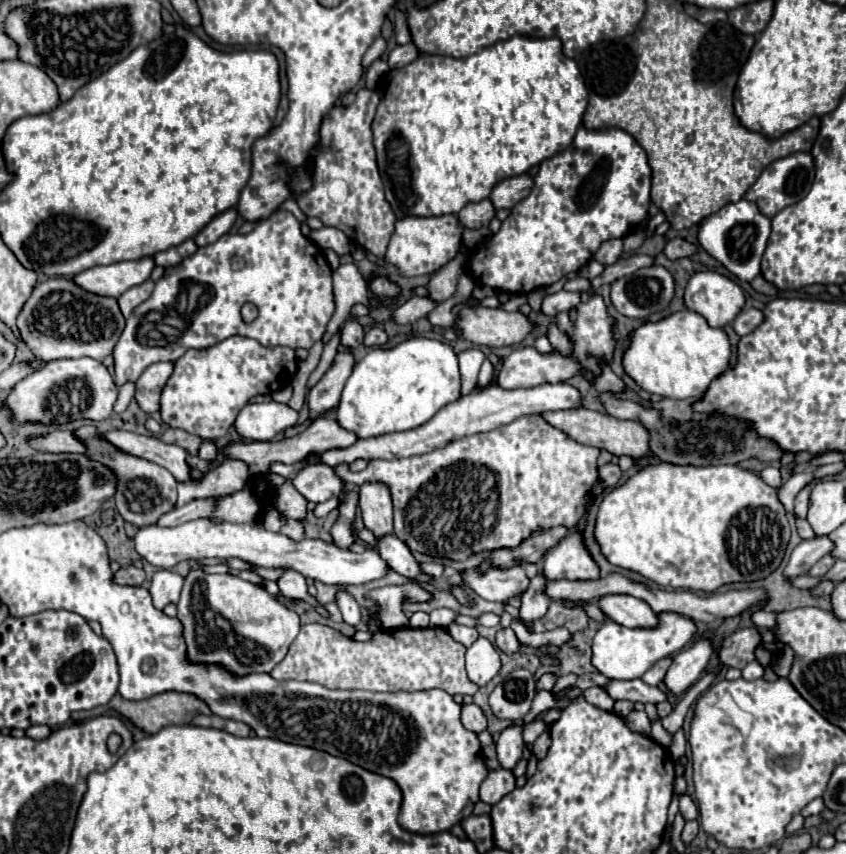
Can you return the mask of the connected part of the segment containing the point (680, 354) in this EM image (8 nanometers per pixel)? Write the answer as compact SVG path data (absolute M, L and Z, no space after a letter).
M683 309L679 313L671 313L661 321L645 321L629 335L629 347L623 353L623 369L625 373L647 393L657 393L669 399L697 399L709 387L709 383L729 367L731 345L727 333L723 329L713 329L707 321L695 311Z

